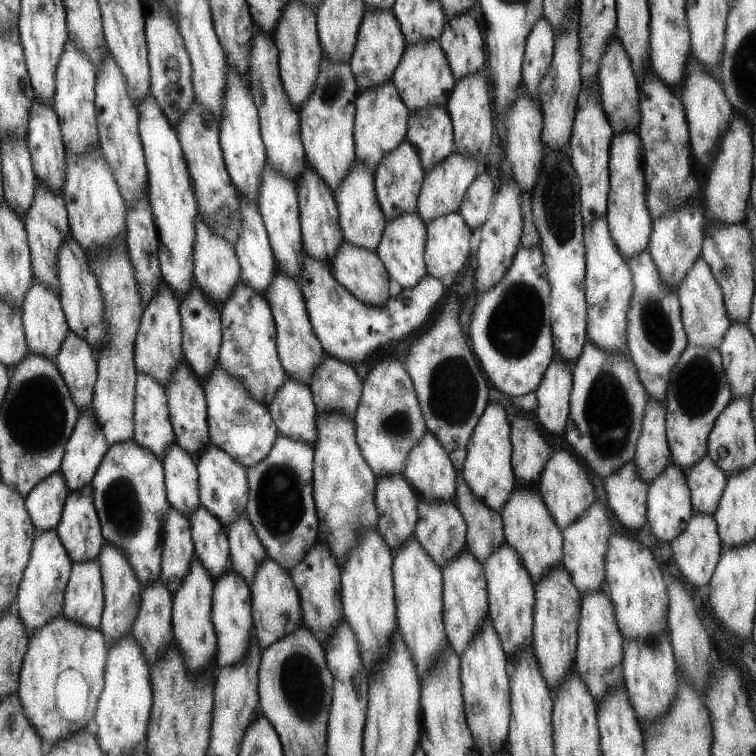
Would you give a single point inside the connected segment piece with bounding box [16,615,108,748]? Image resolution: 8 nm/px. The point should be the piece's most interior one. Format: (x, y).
(61, 644)

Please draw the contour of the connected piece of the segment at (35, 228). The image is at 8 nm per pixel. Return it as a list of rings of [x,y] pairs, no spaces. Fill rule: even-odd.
[[[41,181],[34,185],[32,202],[29,209],[21,216],[26,231],[28,252],[30,253],[30,264],[33,277],[38,282],[43,282],[55,294],[58,294],[55,258],[57,248],[61,245],[66,233],[69,233],[68,215],[65,209],[65,202],[61,195],[52,192]]]

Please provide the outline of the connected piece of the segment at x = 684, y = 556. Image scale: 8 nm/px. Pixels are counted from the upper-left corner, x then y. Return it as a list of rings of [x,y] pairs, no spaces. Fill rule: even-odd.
[[[692,512],[691,518],[689,518],[689,522],[685,523],[681,534],[677,534],[677,538],[673,538],[670,542],[672,557],[681,580],[686,585],[689,582],[691,589],[707,584],[713,576],[713,569],[721,556],[721,547],[721,540],[717,536],[717,524],[715,524],[713,516]]]

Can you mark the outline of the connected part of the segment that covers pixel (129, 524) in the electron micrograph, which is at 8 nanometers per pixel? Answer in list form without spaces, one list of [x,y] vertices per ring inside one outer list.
[[[131,438],[127,442],[117,442],[107,447],[89,482],[93,508],[99,518],[104,543],[115,546],[121,550],[121,554],[125,554],[142,586],[159,579],[160,531],[170,508],[163,480],[160,460]]]

